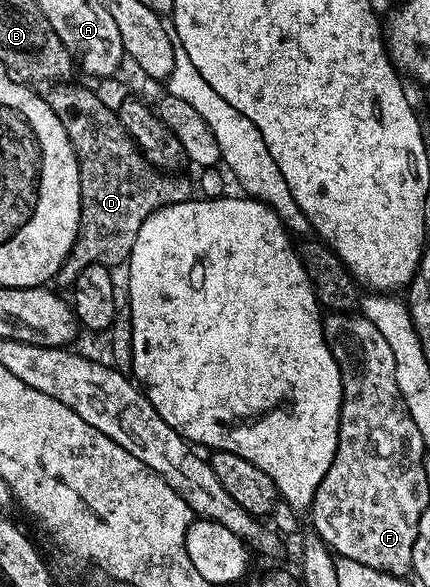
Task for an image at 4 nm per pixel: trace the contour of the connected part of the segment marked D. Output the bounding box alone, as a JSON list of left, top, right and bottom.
[44,83,196,287]

